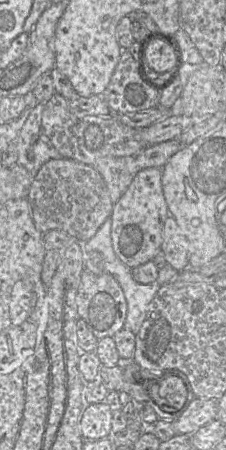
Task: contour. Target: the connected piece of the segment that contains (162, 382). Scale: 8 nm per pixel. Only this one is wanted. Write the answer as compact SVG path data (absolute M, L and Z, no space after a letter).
M173 369L168 374L158 377L152 375L146 382L147 394L160 406L168 406L176 409L184 407L188 399L188 388L185 379L177 376Z

